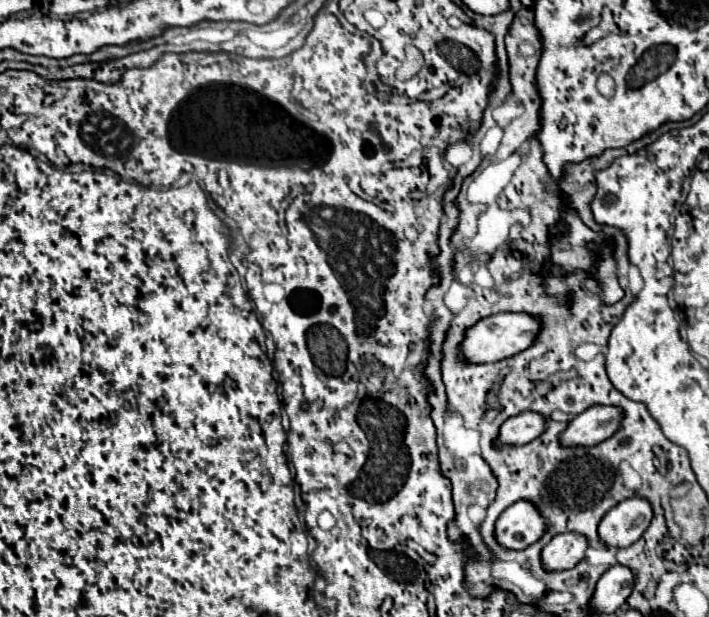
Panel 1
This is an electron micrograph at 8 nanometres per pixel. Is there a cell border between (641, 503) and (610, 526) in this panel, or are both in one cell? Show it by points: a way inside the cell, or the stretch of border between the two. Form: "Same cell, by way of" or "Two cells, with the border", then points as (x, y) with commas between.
Same cell, by way of (608, 524)

